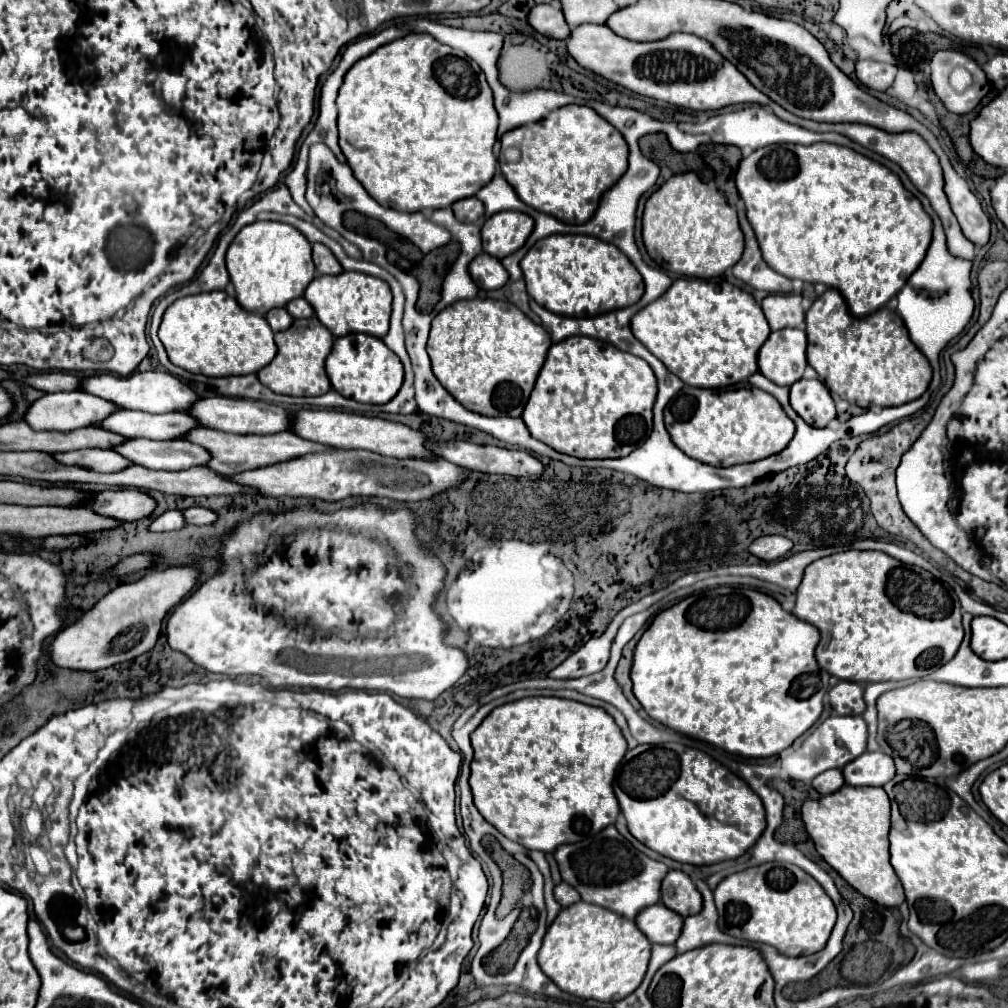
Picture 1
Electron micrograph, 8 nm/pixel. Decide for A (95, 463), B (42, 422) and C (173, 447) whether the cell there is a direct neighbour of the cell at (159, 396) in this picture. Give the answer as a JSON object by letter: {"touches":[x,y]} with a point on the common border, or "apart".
{"A":"apart","B":{"touches":[100,397]},"C":"apart"}

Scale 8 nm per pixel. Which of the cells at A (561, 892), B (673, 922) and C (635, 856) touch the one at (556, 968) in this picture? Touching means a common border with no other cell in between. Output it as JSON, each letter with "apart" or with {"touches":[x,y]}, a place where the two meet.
{"A":{"touches":[571,903]},"B":{"touches":[642,932]},"C":{"touches":[608,909]}}

